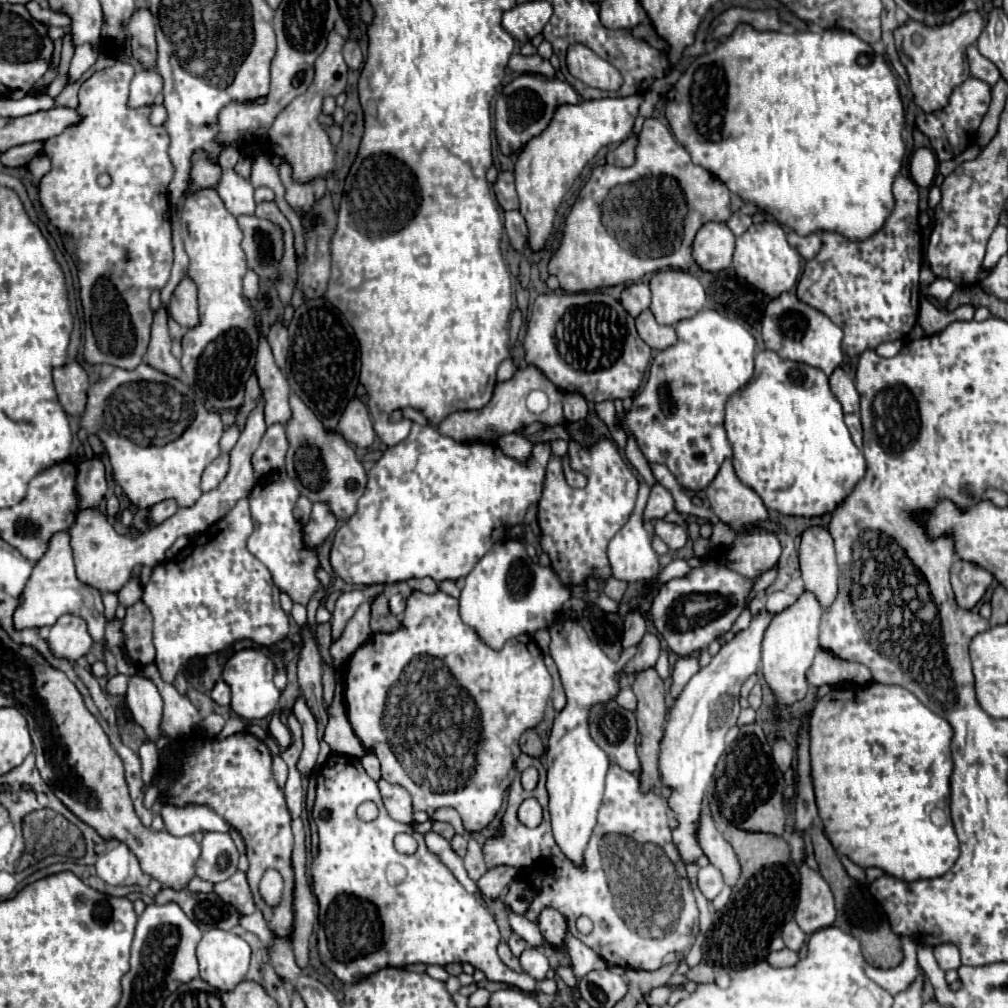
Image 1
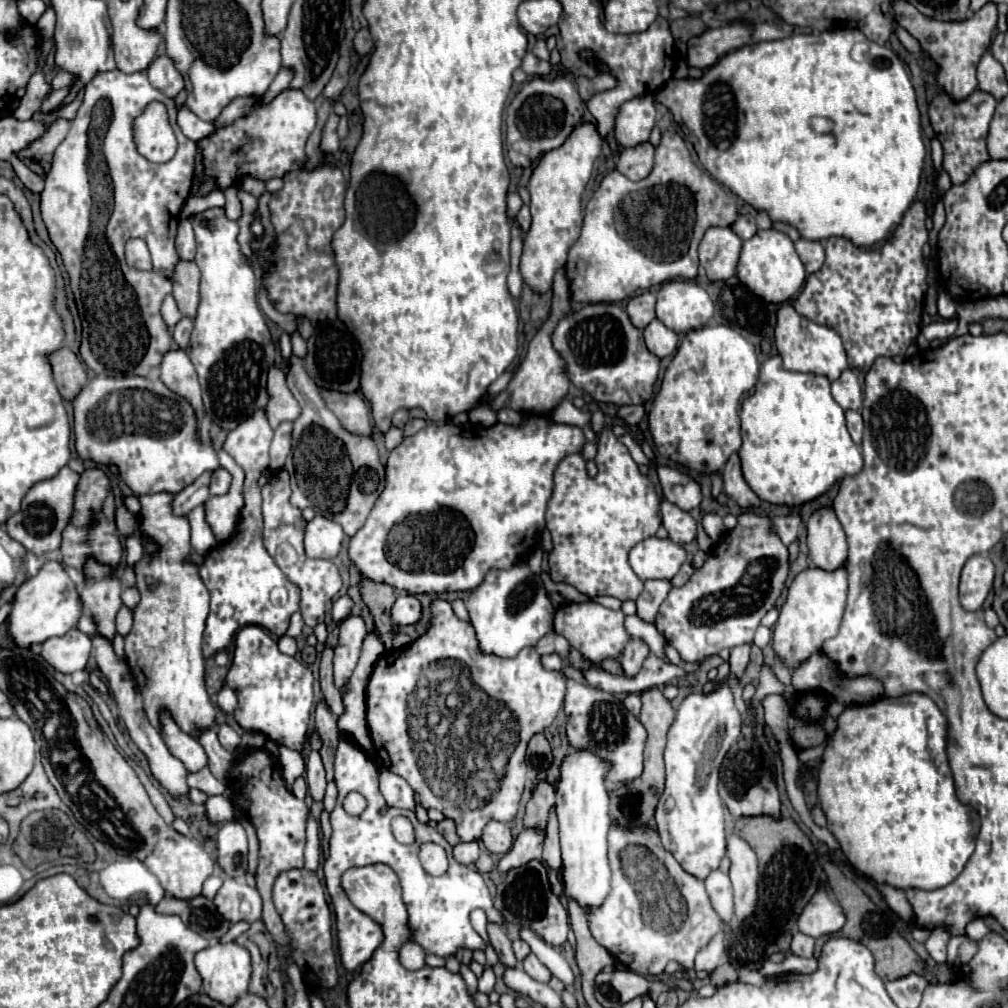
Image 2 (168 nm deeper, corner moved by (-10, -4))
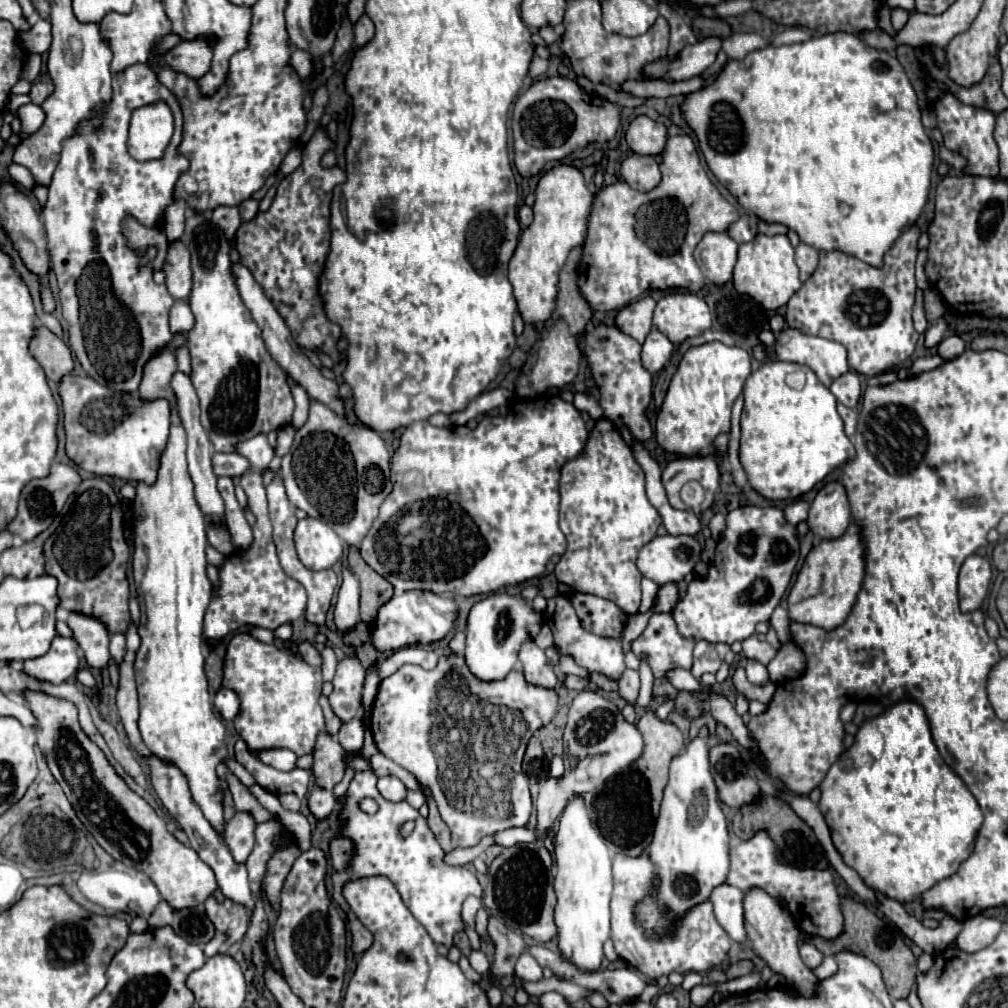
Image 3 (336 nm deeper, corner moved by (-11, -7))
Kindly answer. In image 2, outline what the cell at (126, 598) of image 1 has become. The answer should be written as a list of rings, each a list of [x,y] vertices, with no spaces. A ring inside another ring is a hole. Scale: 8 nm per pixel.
[[[122,607],[116,615],[116,633],[126,637],[130,633],[130,629],[132,629],[132,611]]]

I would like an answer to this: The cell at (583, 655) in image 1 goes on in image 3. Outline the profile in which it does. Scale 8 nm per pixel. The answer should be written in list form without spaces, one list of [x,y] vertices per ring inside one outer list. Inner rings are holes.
[[[573,794],[569,798],[559,818],[559,830],[555,836],[555,858],[555,924],[559,930],[559,950],[563,958],[573,962],[577,968],[593,972],[603,960],[603,942],[609,938],[609,902],[613,892],[613,874],[609,848],[597,826],[593,826],[585,798],[581,794]]]

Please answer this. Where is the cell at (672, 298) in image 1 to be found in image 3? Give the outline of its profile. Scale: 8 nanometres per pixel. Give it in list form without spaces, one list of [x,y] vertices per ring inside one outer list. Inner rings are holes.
[[[673,292],[657,302],[653,324],[675,344],[701,336],[711,328],[711,312],[707,302],[693,292]]]

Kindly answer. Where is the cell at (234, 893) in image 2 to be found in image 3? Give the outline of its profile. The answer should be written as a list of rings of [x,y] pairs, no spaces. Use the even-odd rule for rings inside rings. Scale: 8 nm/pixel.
[[[209,896],[205,900],[205,912],[209,920],[213,920],[215,928],[229,936],[229,944],[241,940],[249,928],[249,910],[229,898],[217,902],[213,896]]]

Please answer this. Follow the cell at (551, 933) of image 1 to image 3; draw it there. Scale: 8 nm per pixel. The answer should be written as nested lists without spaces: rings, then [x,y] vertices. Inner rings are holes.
[[[515,844],[503,850],[489,866],[487,888],[483,894],[483,906],[495,918],[501,918],[507,928],[521,930],[537,942],[549,942],[557,938],[557,926],[553,920],[557,898],[553,892],[553,862],[549,850],[539,844]]]

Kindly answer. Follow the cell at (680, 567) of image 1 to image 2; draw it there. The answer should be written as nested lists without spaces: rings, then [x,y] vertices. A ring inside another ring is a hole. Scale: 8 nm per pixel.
[[[610,429],[600,433],[598,455],[594,461],[598,465],[596,477],[588,477],[580,455],[564,457],[554,473],[554,493],[546,513],[546,525],[554,541],[550,553],[550,577],[574,585],[580,593],[592,599],[612,595],[620,601],[628,601],[640,595],[636,599],[636,615],[642,621],[654,623],[658,607],[670,591],[670,581],[642,583],[628,563],[630,549],[644,537],[656,535],[660,527],[654,483],[640,473],[626,445],[622,445]]]

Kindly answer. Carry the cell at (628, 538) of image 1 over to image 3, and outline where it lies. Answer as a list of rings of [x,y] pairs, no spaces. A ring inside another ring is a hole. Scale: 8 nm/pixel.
[[[657,536],[641,548],[637,568],[659,586],[677,582],[693,572],[701,558],[699,550],[701,546],[693,536]]]

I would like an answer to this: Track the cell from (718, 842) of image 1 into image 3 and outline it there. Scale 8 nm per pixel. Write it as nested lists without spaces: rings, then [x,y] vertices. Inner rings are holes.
[[[751,888],[745,892],[743,898],[743,910],[745,910],[745,930],[747,930],[747,940],[751,944],[751,950],[755,952],[755,956],[759,956],[761,960],[765,960],[765,964],[773,970],[779,972],[787,978],[789,984],[793,984],[793,988],[801,994],[801,996],[811,996],[819,984],[817,976],[813,976],[813,972],[803,964],[801,956],[799,956],[799,946],[797,946],[797,936],[799,936],[799,928],[795,924],[795,920],[791,918],[789,910],[781,904],[779,898],[769,896],[765,890],[761,888]]]

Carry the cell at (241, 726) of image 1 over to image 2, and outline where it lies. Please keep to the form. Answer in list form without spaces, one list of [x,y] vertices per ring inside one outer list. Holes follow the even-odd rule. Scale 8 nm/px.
[[[208,766],[197,773],[189,774],[187,783],[190,788],[197,788],[208,796],[221,795],[225,790],[224,784],[215,779],[212,773],[210,773]]]

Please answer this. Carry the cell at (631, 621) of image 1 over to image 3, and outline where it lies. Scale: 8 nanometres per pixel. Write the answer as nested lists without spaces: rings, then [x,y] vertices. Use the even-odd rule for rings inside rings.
[[[625,670],[619,678],[619,694],[629,702],[635,704],[639,696],[639,672],[637,670]]]

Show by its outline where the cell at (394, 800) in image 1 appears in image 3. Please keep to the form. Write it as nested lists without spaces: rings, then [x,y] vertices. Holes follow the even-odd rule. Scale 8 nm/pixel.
[[[383,776],[383,778],[379,778],[377,788],[379,788],[381,796],[385,800],[389,800],[389,802],[403,802],[407,798],[405,784],[399,778],[395,778],[395,776]]]

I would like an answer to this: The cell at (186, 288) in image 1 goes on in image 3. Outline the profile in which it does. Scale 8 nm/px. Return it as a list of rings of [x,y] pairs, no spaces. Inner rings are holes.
[[[177,240],[169,246],[167,258],[165,258],[165,274],[167,274],[167,290],[175,300],[189,302],[191,286],[193,286],[193,272],[191,272],[191,258],[187,246]]]

